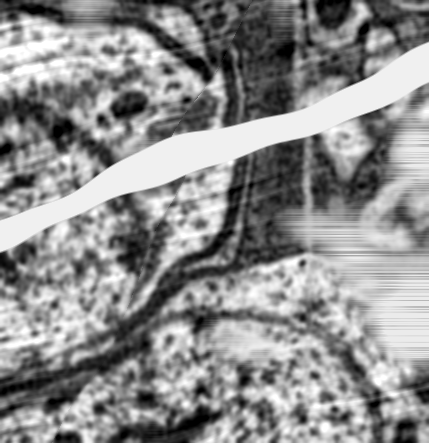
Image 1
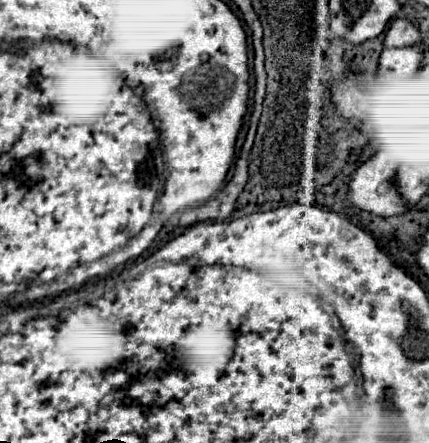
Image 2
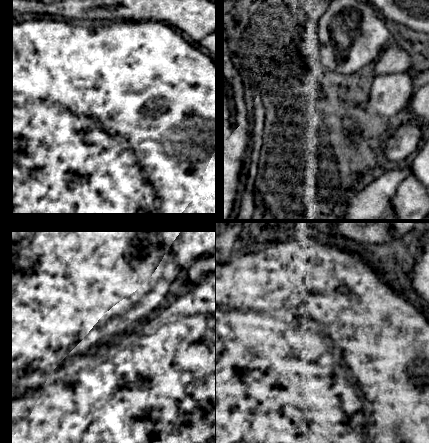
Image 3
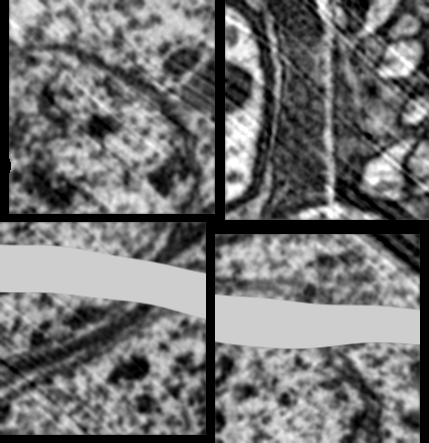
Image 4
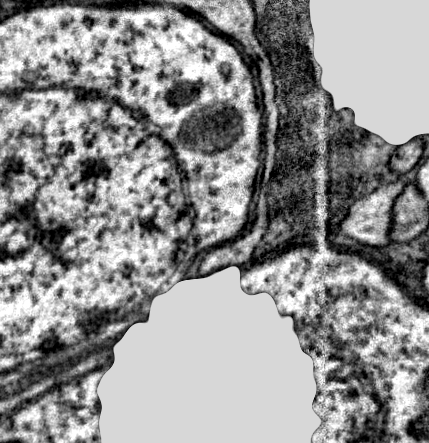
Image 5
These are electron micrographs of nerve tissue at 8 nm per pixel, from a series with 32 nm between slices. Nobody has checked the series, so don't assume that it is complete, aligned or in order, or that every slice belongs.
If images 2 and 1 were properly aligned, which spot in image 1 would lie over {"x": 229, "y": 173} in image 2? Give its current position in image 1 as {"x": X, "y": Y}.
{"x": 230, "y": 224}

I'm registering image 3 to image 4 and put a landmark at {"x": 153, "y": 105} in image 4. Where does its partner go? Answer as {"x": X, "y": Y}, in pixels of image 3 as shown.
{"x": 128, "y": 154}

